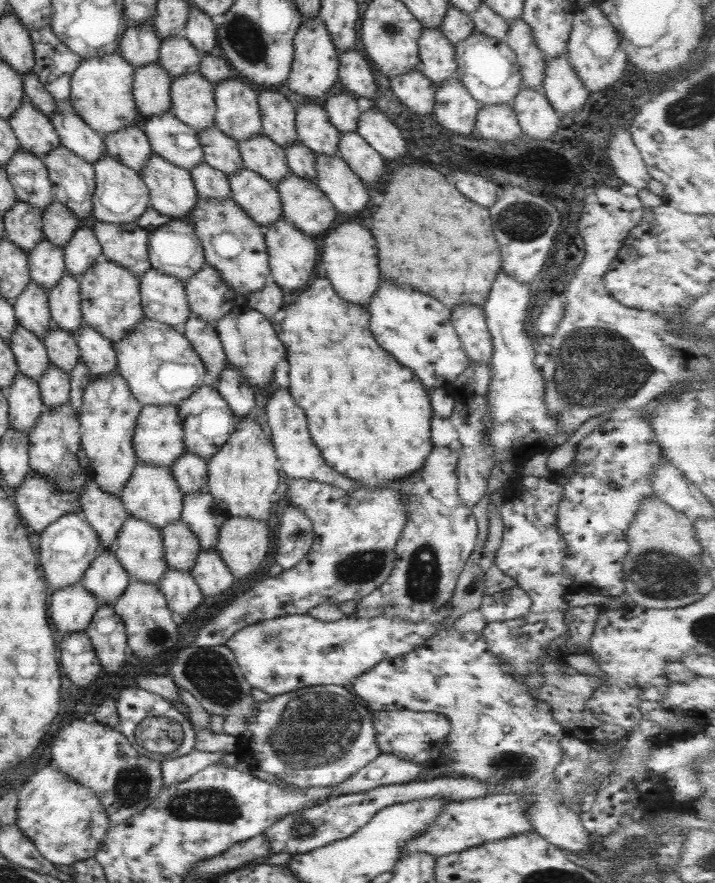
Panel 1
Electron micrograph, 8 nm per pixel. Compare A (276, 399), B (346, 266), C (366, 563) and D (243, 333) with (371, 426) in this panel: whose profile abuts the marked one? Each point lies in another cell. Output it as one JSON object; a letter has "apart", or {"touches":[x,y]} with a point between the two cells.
{"A":{"touches":[316,446]},"B":{"touches":[338,295]},"C":{"touches":[378,488]},"D":{"touches":[283,344]}}

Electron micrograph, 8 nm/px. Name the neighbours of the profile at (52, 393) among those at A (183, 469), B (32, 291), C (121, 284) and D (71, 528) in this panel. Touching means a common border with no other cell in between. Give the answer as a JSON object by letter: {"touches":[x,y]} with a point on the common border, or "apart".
{"A":"apart","B":"apart","C":"apart","D":"apart"}

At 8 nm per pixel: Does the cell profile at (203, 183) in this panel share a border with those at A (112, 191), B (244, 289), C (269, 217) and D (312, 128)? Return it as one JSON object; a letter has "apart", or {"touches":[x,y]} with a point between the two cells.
{"A":"apart","B":{"touches":[213,198]},"C":{"touches":[227,185]},"D":"apart"}

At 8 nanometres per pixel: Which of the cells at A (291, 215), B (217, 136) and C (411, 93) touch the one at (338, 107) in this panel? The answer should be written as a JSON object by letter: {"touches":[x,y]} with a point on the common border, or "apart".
{"A":"apart","B":"apart","C":"apart"}

